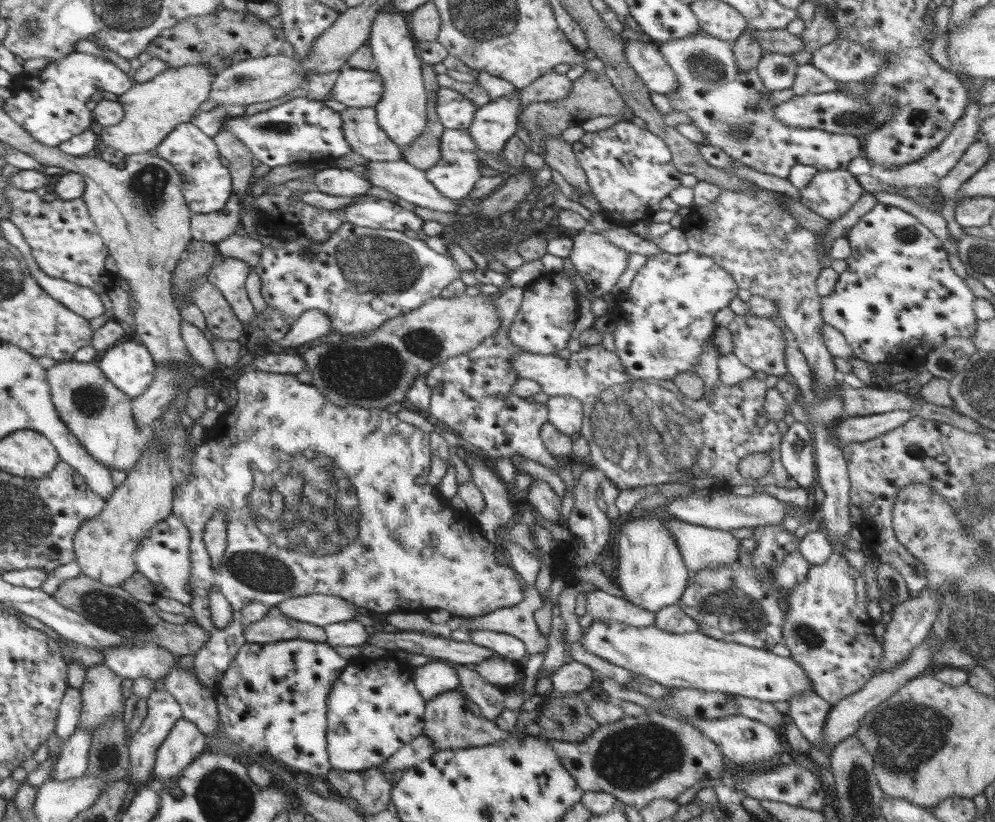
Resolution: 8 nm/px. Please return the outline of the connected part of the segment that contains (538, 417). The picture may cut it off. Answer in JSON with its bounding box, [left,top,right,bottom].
[426,286,564,470]

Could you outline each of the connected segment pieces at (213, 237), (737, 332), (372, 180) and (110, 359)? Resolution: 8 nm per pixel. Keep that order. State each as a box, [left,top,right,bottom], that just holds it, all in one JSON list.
[[190,191,243,244],[727,315,787,377],[363,158,457,212],[97,340,156,399]]

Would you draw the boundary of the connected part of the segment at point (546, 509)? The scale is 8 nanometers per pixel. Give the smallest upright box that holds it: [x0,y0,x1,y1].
[526,479,563,526]

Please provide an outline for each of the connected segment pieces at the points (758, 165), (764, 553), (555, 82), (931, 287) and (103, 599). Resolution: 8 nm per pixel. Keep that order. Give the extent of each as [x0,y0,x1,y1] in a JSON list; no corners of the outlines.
[[657,30,863,179],[677,523,798,649],[520,71,573,111],[821,203,978,364],[53,573,208,658]]

